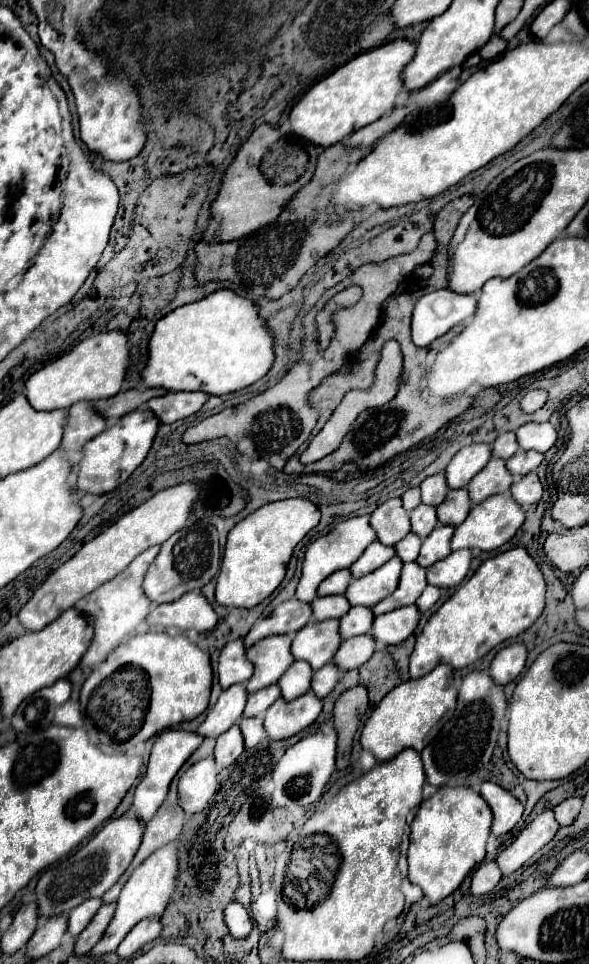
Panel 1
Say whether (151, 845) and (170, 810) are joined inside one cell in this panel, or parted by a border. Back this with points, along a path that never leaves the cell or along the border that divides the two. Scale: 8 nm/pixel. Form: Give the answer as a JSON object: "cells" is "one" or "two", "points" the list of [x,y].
{"cells":"one","points":[[162,829]]}

